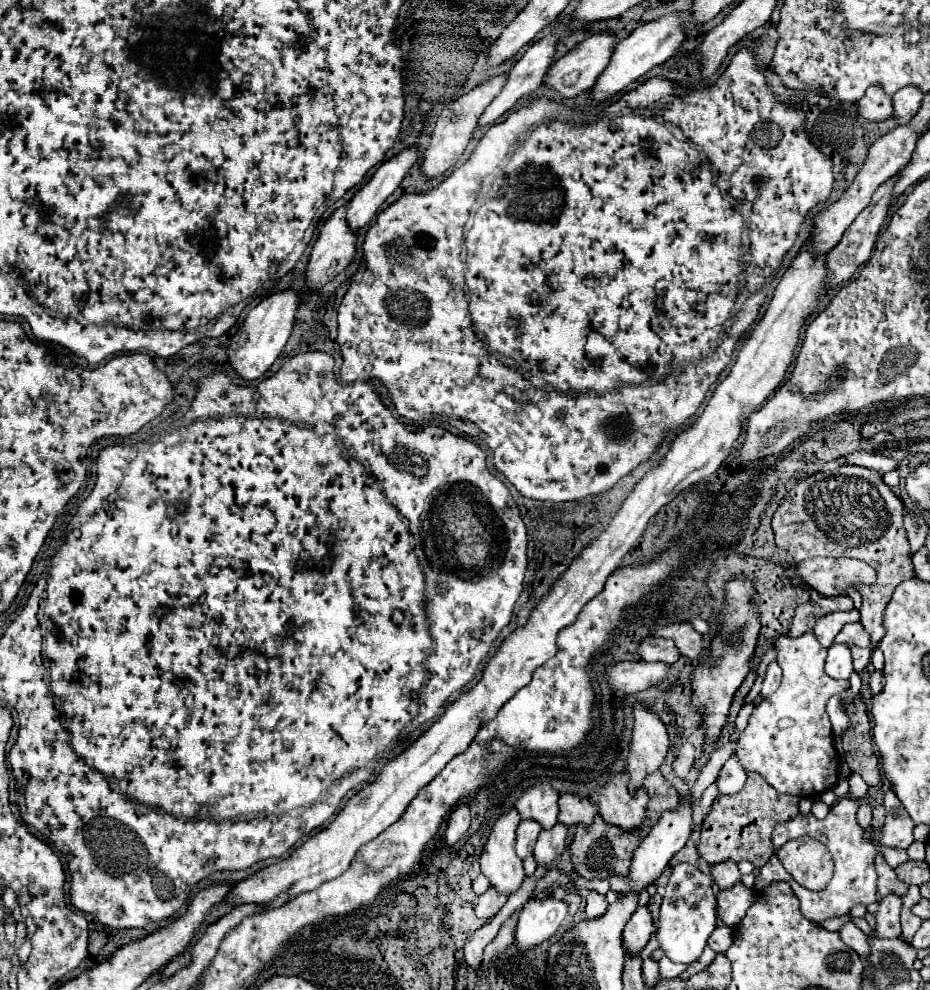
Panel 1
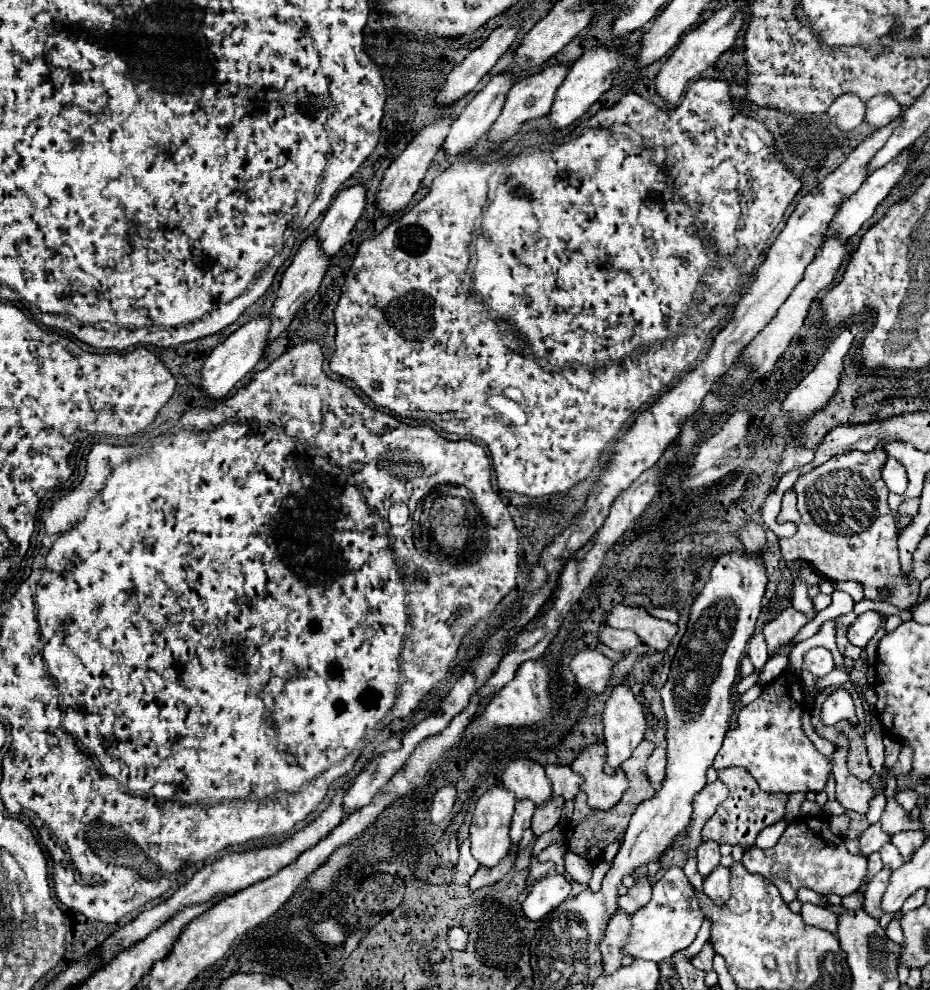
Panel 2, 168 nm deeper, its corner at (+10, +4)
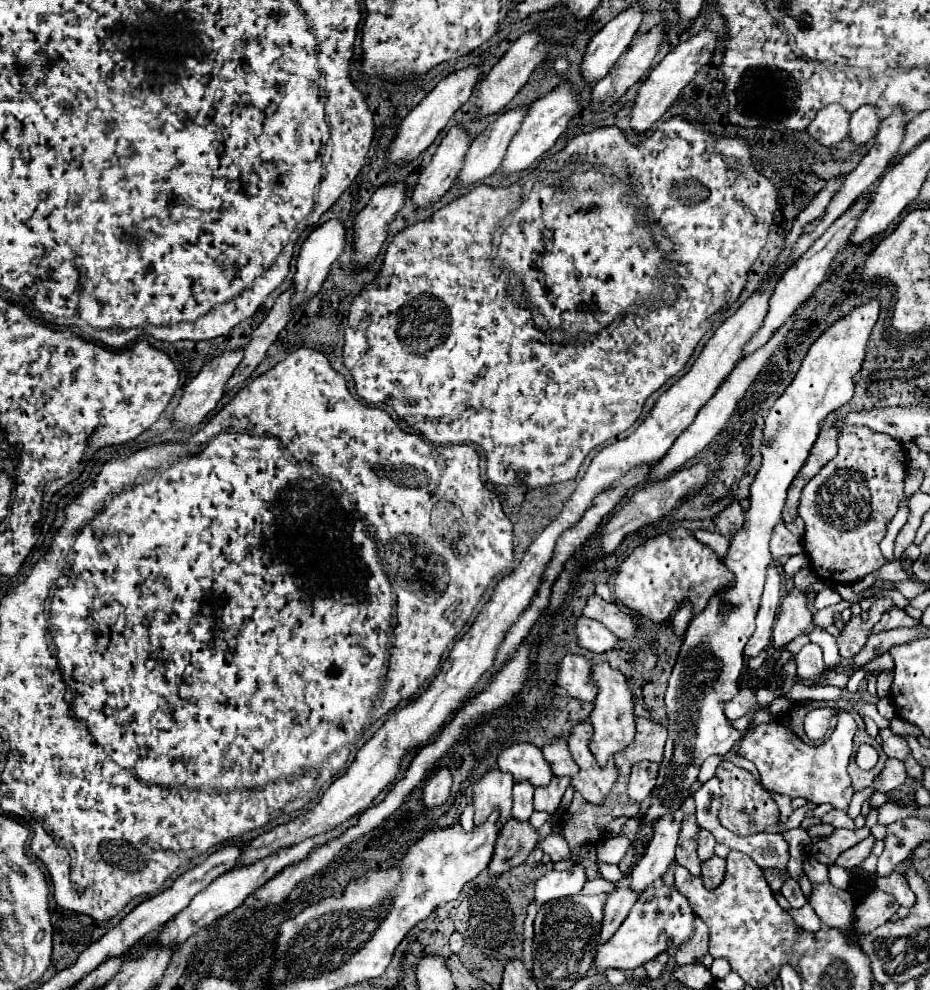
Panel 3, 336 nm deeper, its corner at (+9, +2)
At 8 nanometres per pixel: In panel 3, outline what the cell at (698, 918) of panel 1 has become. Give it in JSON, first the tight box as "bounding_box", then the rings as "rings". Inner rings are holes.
{"bounding_box":[595,884,695,970],"rings":[[[655,884],[647,888],[643,896],[635,902],[635,906],[631,908],[629,916],[625,918],[621,928],[615,932],[615,936],[597,948],[595,966],[601,970],[607,970],[607,968],[633,970],[653,960],[661,952],[673,954],[679,946],[691,940],[693,920],[695,920],[695,914],[691,906],[687,904],[687,898],[679,894],[679,890],[675,890],[673,886]]]}

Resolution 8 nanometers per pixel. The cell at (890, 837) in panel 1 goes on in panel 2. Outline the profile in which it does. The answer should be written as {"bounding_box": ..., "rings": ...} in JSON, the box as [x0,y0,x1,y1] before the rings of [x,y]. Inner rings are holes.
{"bounding_box":[860,822,890,856],"rings":[[[876,822],[876,824],[872,824],[868,830],[864,830],[860,834],[860,854],[862,856],[868,856],[868,854],[880,850],[886,842],[890,842],[890,836],[884,834],[880,830],[880,824]]]}

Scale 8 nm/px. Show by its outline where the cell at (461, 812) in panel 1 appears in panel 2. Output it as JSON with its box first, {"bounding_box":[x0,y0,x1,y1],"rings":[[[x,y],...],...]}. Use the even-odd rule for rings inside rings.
{"bounding_box":[430,786,456,824],"rings":[[[442,786],[436,790],[436,794],[432,798],[432,806],[430,806],[430,818],[434,824],[440,824],[452,812],[454,800],[456,800],[454,786]]]}

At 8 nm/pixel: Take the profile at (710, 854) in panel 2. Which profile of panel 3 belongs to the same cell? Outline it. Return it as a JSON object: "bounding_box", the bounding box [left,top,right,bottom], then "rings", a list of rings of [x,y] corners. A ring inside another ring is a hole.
{"bounding_box":[699,830,715,862],"rings":[[[701,830],[699,832],[699,860],[701,862],[705,862],[705,860],[709,860],[713,854],[715,854],[715,838],[713,838],[713,834],[711,832],[707,832],[707,830]]]}

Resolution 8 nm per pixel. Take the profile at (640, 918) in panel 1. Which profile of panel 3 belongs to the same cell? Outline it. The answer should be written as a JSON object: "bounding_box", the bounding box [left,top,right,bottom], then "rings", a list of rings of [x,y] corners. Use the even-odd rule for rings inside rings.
{"bounding_box":[629,816,681,894],"rings":[[[663,816],[655,824],[655,834],[647,846],[647,852],[639,864],[633,866],[629,874],[629,886],[635,890],[635,894],[641,894],[649,886],[657,884],[669,864],[675,860],[675,844],[679,836],[681,816]]]}

